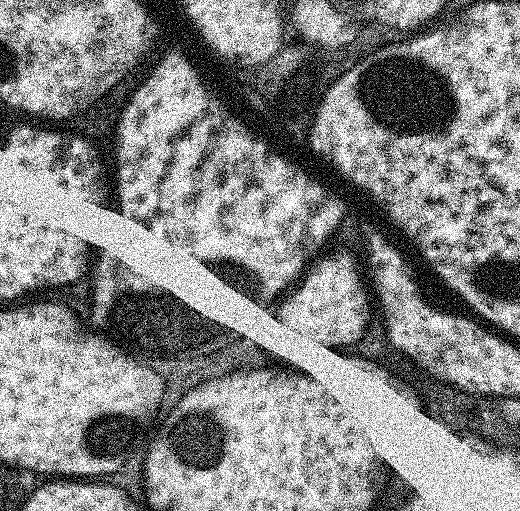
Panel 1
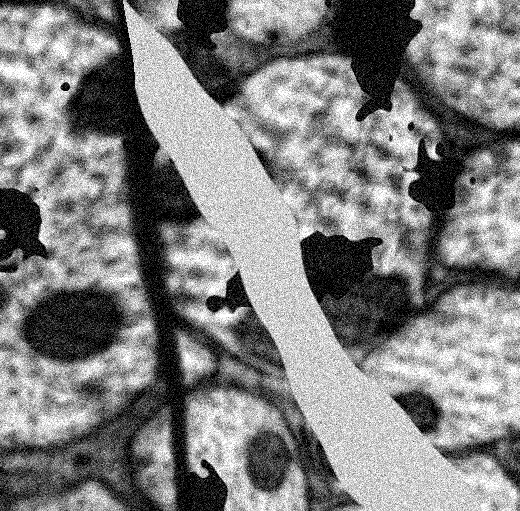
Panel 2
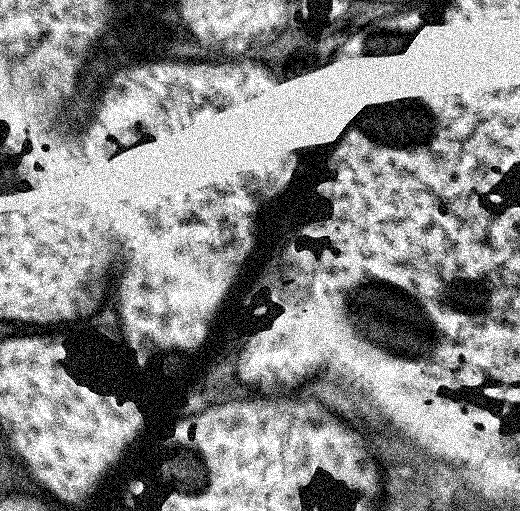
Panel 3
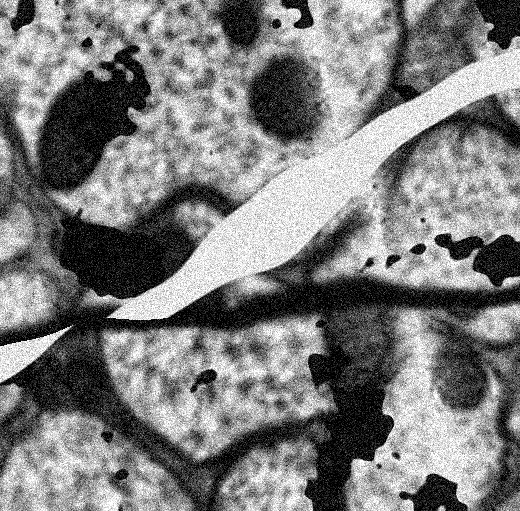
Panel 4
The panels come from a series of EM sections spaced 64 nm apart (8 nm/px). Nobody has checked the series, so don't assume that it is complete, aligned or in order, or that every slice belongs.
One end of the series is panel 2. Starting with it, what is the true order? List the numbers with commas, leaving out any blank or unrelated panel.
2, 1, 4, 3

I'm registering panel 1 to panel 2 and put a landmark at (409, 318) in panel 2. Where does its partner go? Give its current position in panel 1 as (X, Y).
(105, 333)

